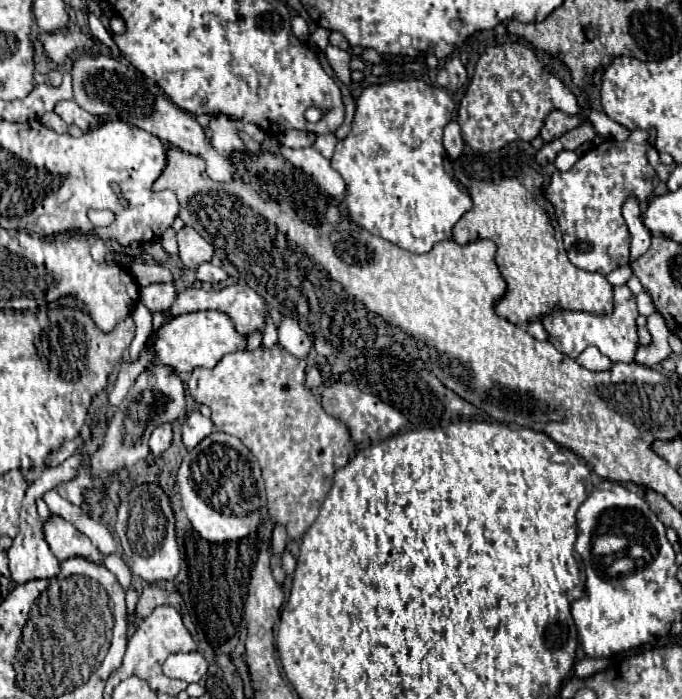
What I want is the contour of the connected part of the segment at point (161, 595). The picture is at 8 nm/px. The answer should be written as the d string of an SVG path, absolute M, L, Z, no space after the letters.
M145 587L143 593L141 593L141 599L137 603L137 611L135 611L135 617L137 619L145 619L147 615L151 615L151 611L159 605L179 605L181 603L181 595L179 593L169 593L169 591L163 591L159 587Z

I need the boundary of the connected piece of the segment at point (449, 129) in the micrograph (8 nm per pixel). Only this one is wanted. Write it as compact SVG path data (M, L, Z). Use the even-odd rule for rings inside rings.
M451 121L447 123L445 127L445 133L443 133L443 145L449 153L451 159L459 159L459 155L463 153L463 139L461 139L461 129L459 129L459 123L457 121Z

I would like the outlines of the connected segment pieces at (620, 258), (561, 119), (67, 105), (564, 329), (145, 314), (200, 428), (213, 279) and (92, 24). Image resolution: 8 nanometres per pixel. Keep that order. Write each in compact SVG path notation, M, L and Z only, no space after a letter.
M643 129L631 131L625 141L605 139L601 145L587 151L567 173L555 171L547 187L547 199L555 209L565 249L575 267L597 273L611 273L629 259L629 231L621 215L627 199L637 199L641 211L647 207L659 177L647 161L651 137Z
M553 111L553 113L545 119L545 125L543 125L543 129L541 129L541 137L543 137L545 143L549 143L549 141L553 141L553 139L565 135L567 131L579 127L581 121L583 121L581 117L569 117L569 115L561 113L561 111Z
M59 101L53 109L67 125L77 125L83 131L89 131L93 127L97 127L101 123L101 117L95 117L91 113L87 113L85 109L81 109L75 101Z
M615 301L615 311L607 317L595 317L591 313L555 311L553 315L543 319L543 325L551 335L549 341L555 345L555 349L563 351L569 357L577 357L587 345L595 345L603 355L611 359L611 363L633 363L639 347L637 325L635 325L637 315L639 313L635 301Z
M137 303L137 307L133 309L133 321L137 325L137 335L135 335L131 347L125 351L123 359L137 359L147 337L151 335L151 311L143 303Z
M199 411L191 413L183 423L183 443L187 449L199 445L213 431L213 423L209 417L203 417Z
M203 263L199 269L197 269L197 279L201 281L201 283L219 283L219 281L223 281L227 275L225 275L225 271L221 269L221 267L215 267L215 265L211 265L211 263Z
M89 13L89 31L91 31L93 37L97 37L103 45L109 47L109 51L111 51L113 57L121 57L121 51L119 51L119 47L115 47L113 37L109 35L109 31L103 27L103 23L93 13Z

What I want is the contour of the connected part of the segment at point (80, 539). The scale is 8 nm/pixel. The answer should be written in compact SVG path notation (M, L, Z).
M57 515L43 519L43 539L59 561L77 555L95 563L103 563L105 559L83 533L79 533L71 523Z

